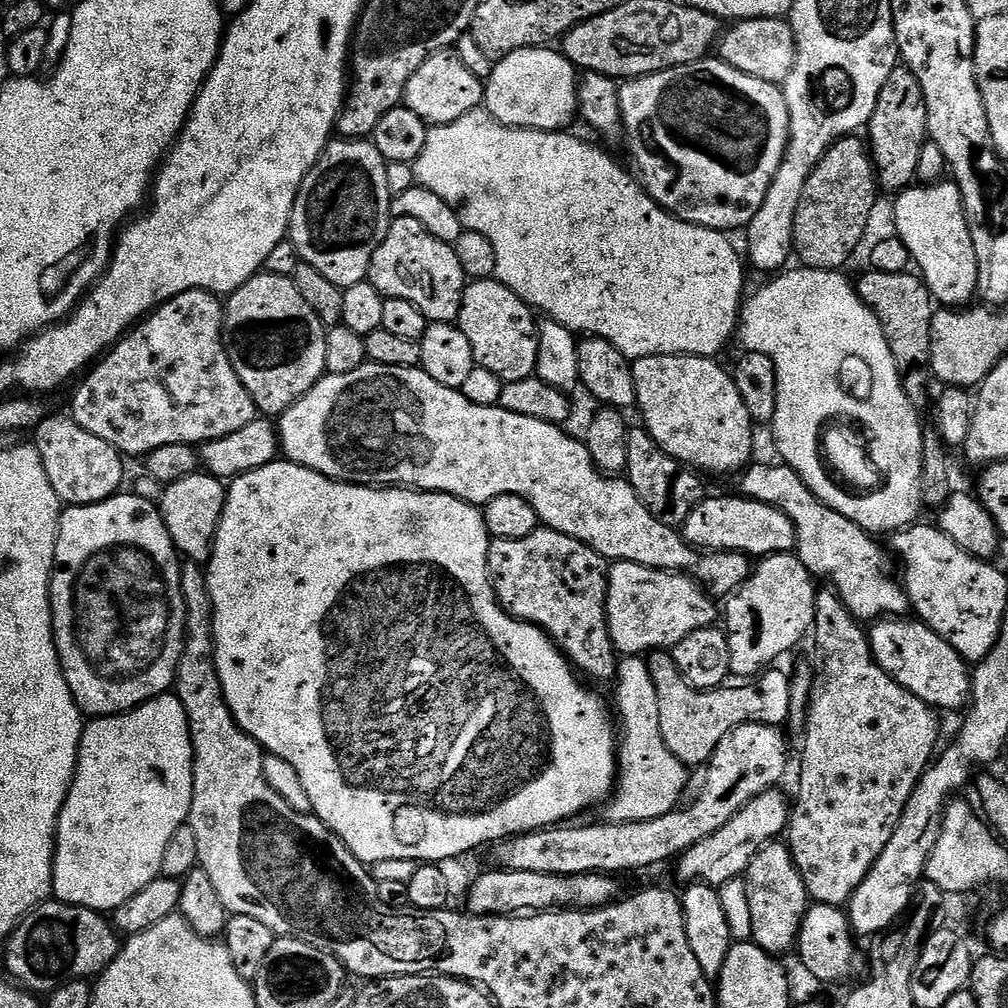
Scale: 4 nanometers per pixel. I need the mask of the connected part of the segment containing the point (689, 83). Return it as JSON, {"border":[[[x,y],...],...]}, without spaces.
{"border":[[[705,58],[682,66],[674,66],[670,70],[655,72],[649,76],[625,79],[620,84],[620,113],[624,119],[623,139],[628,140],[628,156],[632,159],[631,171],[638,177],[648,196],[654,198],[656,204],[677,216],[679,220],[713,228],[725,234],[732,234],[735,228],[747,229],[754,214],[758,214],[758,210],[762,207],[762,202],[766,202],[766,190],[770,190],[770,182],[774,182],[778,174],[778,166],[782,164],[782,158],[788,149],[790,114],[786,110],[786,98],[781,85],[762,82],[762,78],[750,78],[750,74],[742,74],[742,70],[734,70],[734,66],[724,63],[719,58]]]}

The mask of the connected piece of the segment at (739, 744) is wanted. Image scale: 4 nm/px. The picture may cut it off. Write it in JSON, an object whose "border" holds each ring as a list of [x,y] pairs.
{"border":[[[743,724],[722,742],[710,757],[704,772],[704,785],[689,808],[677,807],[662,814],[662,818],[650,818],[638,822],[599,822],[580,824],[571,828],[565,822],[559,826],[539,828],[523,832],[520,836],[509,836],[495,849],[497,869],[513,872],[522,870],[526,874],[554,874],[555,876],[577,876],[587,872],[621,874],[636,872],[639,868],[652,868],[655,864],[675,861],[690,846],[710,838],[714,830],[722,830],[742,806],[746,806],[758,794],[775,789],[788,768],[788,744],[780,728],[765,724]]]}

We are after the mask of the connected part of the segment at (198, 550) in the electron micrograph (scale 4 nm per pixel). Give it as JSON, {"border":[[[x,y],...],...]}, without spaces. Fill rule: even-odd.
{"border":[[[203,470],[178,478],[161,491],[158,501],[160,517],[166,522],[166,530],[174,542],[177,553],[185,561],[207,561],[208,553],[212,551],[212,537],[216,535],[216,527],[224,509],[225,495],[225,481],[217,476],[209,476]]]}

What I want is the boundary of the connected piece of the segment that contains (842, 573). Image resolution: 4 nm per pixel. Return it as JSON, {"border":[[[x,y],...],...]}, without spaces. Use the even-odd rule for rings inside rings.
{"border":[[[749,463],[739,473],[739,495],[763,504],[772,504],[782,510],[786,518],[790,518],[796,531],[794,555],[802,562],[802,566],[806,566],[808,573],[817,581],[832,587],[840,595],[850,614],[861,622],[903,617],[910,608],[908,596],[904,593],[903,583],[897,577],[896,580],[892,577],[893,561],[887,551],[884,553],[880,549],[880,544],[876,541],[879,539],[850,522],[850,518],[838,514],[838,510],[826,506],[787,464],[756,463]]]}

